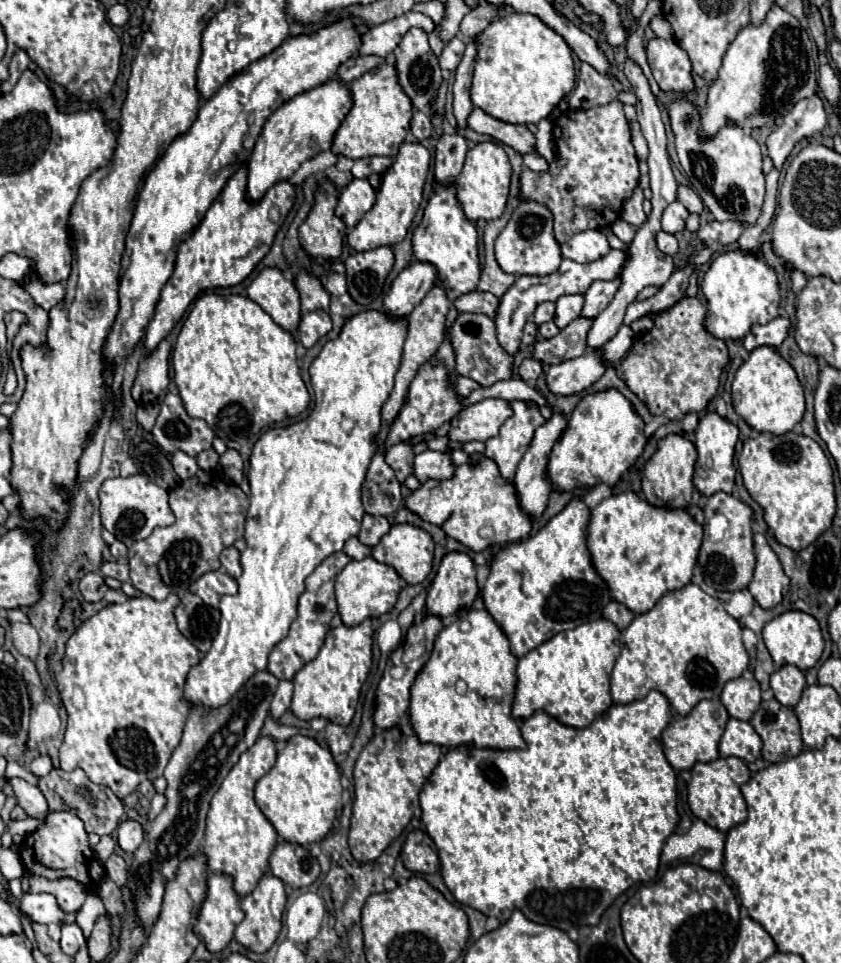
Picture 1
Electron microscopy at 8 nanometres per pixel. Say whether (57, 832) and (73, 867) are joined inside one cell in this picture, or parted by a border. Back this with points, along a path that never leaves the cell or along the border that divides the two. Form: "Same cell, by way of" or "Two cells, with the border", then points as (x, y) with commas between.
Same cell, by way of (65, 850)

